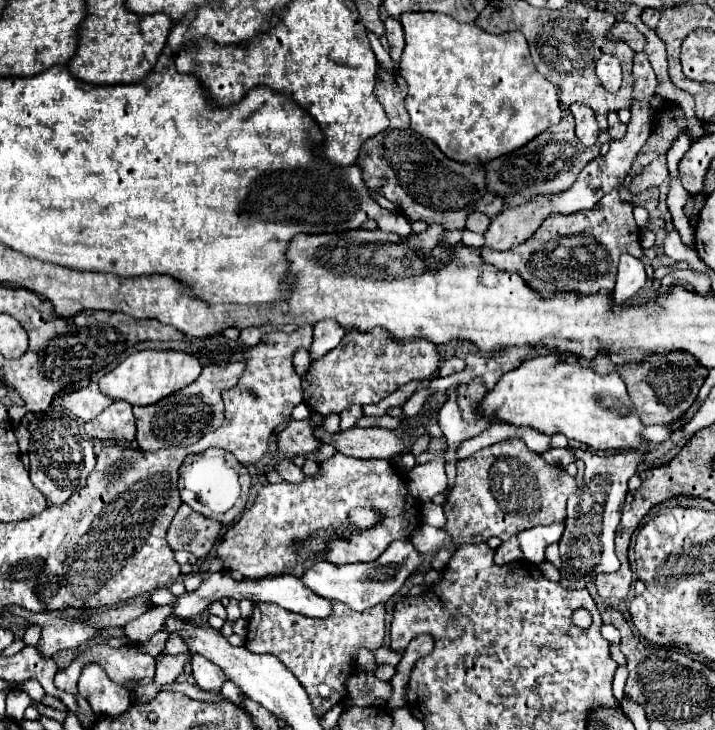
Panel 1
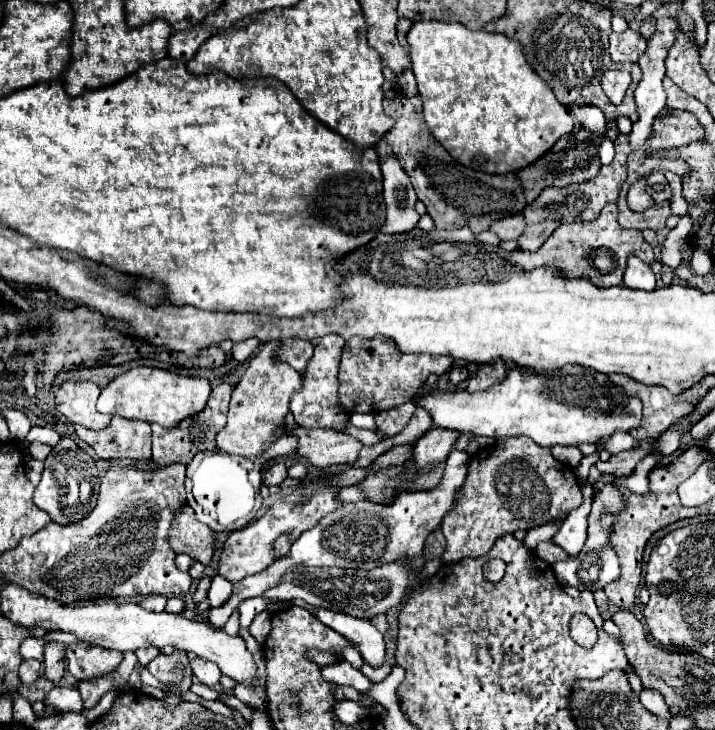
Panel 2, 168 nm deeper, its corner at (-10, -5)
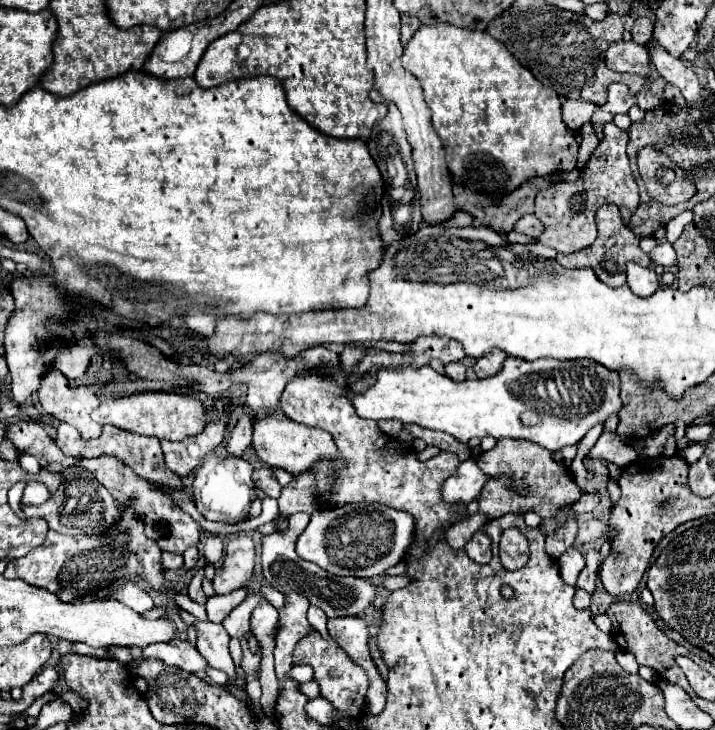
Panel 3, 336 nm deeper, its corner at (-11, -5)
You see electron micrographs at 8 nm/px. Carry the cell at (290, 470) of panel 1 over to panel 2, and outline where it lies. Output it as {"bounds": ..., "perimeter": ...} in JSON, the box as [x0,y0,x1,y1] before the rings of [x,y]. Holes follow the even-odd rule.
{"bounds":[263,463,287,487],"perimeter":[[[273,463],[267,467],[267,471],[263,473],[263,483],[267,487],[277,487],[281,485],[281,481],[287,479],[287,467],[283,463]]]}

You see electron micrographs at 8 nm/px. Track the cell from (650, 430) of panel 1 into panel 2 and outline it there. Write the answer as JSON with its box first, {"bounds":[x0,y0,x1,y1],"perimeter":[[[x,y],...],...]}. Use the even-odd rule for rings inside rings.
{"bounds":[604,431,639,455],"perimeter":[[[616,431],[613,436],[606,441],[604,449],[611,455],[616,455],[632,448],[637,448],[639,442],[635,441],[628,432]]]}

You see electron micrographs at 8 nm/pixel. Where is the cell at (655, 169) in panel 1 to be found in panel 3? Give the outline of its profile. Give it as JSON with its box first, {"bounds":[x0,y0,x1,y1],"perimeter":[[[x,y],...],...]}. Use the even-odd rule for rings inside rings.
{"bounds":[666,211,692,243],"perimeter":[[[684,211],[684,213],[676,215],[676,219],[672,219],[672,221],[666,225],[666,239],[668,239],[670,243],[674,243],[674,241],[680,237],[682,229],[684,229],[690,221],[692,221],[692,213],[690,213],[690,211]]]}

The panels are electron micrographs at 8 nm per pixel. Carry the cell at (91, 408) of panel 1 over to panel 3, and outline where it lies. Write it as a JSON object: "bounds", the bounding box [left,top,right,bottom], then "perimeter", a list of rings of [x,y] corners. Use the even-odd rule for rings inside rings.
{"bounds":[38,369,102,439],"perimeter":[[[50,369],[42,379],[38,397],[46,413],[74,425],[84,439],[100,437],[102,425],[90,417],[90,413],[100,405],[100,397],[90,387],[70,387],[68,379],[58,369]]]}

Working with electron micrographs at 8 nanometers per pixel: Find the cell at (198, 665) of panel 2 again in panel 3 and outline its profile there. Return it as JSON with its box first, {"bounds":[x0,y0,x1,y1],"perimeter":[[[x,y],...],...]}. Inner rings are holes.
{"bounds":[144,637,208,673],"perimeter":[[[178,637],[172,643],[154,643],[144,647],[144,659],[160,659],[166,665],[176,665],[188,673],[202,673],[208,667],[208,661],[188,643]]]}

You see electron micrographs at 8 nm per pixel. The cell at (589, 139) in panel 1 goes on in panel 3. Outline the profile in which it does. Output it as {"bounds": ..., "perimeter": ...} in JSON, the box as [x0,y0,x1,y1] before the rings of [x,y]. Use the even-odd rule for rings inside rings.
{"bounds":[562,101,596,131],"perimeter":[[[564,101],[562,103],[562,117],[564,117],[564,123],[572,129],[572,131],[578,131],[584,123],[590,123],[592,121],[592,115],[594,115],[594,109],[596,105],[592,101]]]}

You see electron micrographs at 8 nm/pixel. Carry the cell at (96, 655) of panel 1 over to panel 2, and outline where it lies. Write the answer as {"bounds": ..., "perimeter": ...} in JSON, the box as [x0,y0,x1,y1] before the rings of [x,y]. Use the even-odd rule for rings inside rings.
{"bounds":[43,685,83,713],"perimeter":[[[55,685],[47,693],[43,703],[45,703],[45,709],[53,709],[53,711],[59,711],[59,713],[67,713],[67,711],[81,713],[83,711],[81,695],[73,687],[59,687],[59,685]]]}

